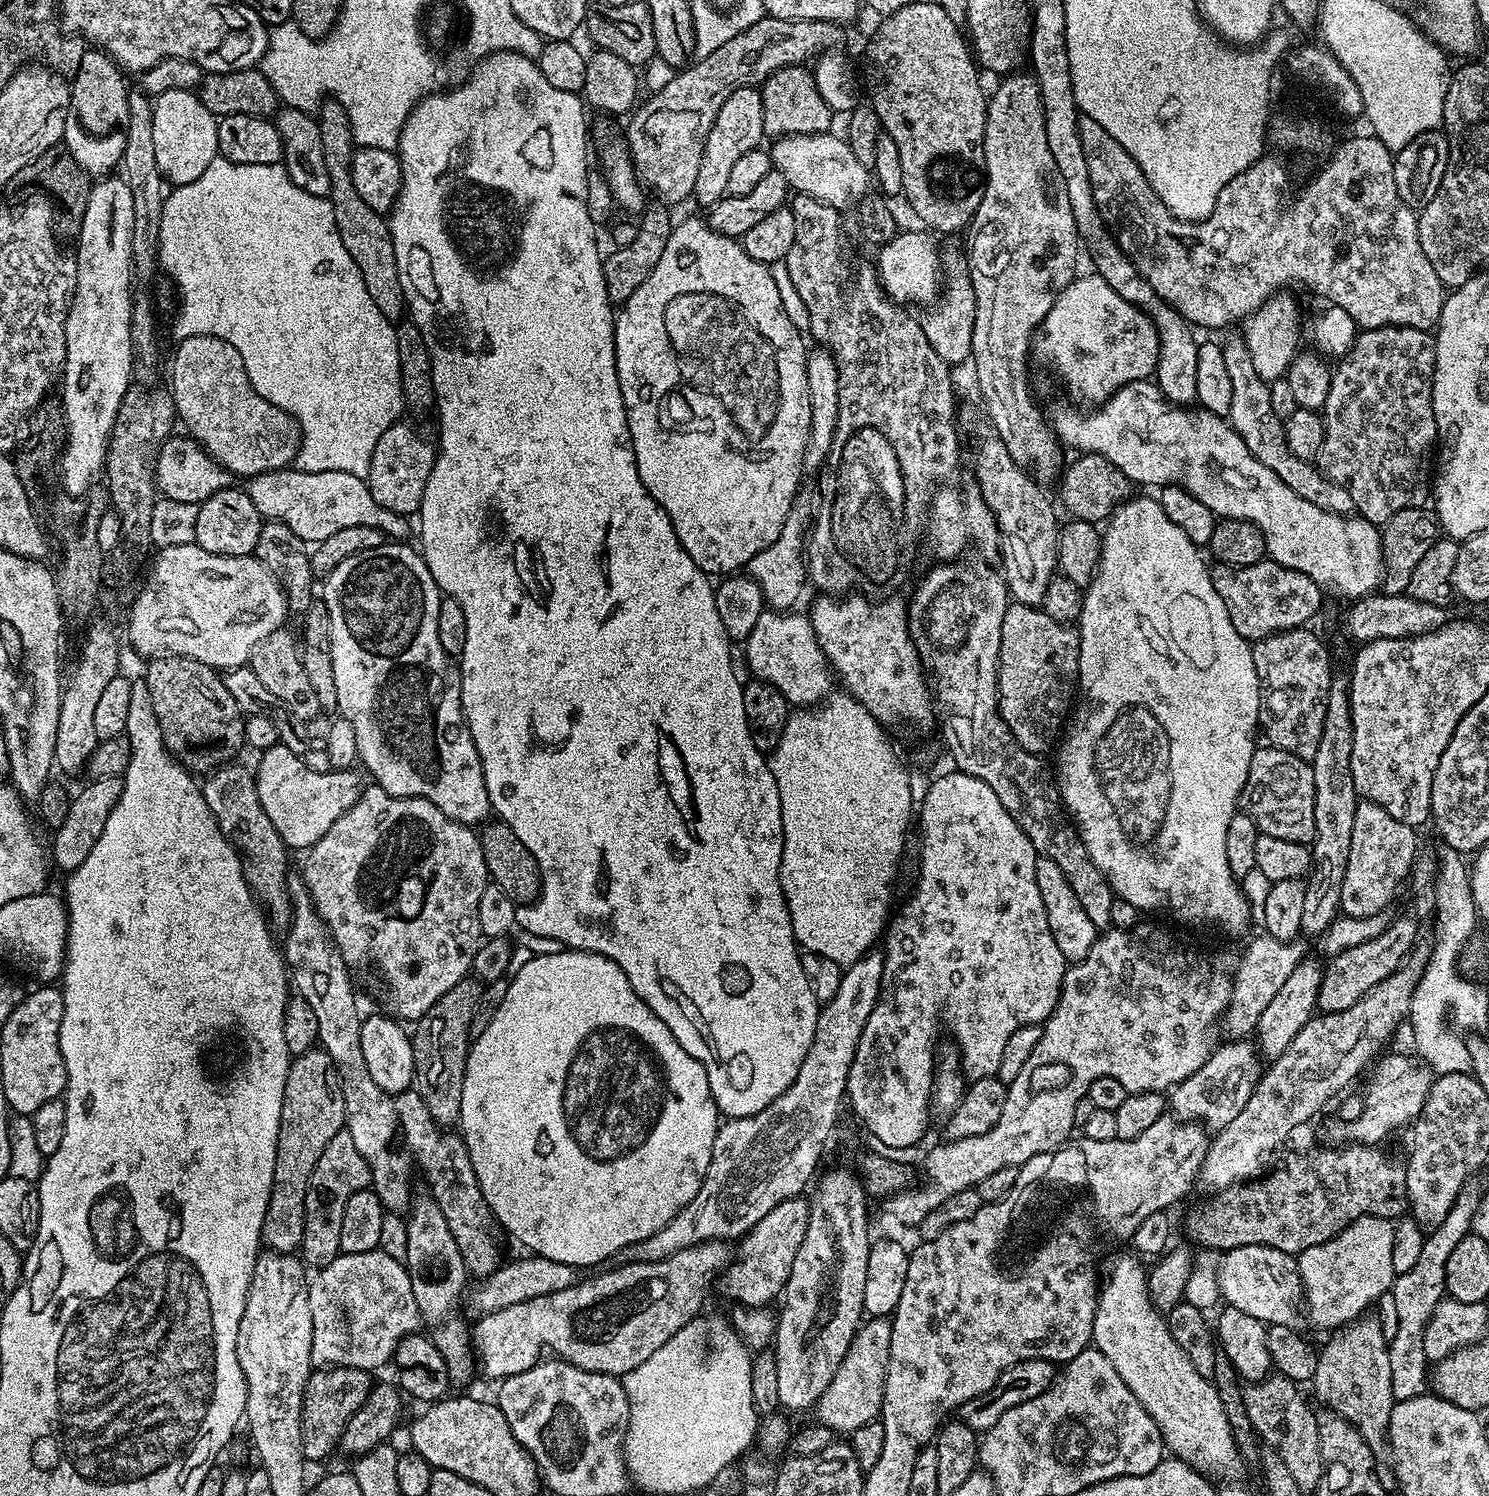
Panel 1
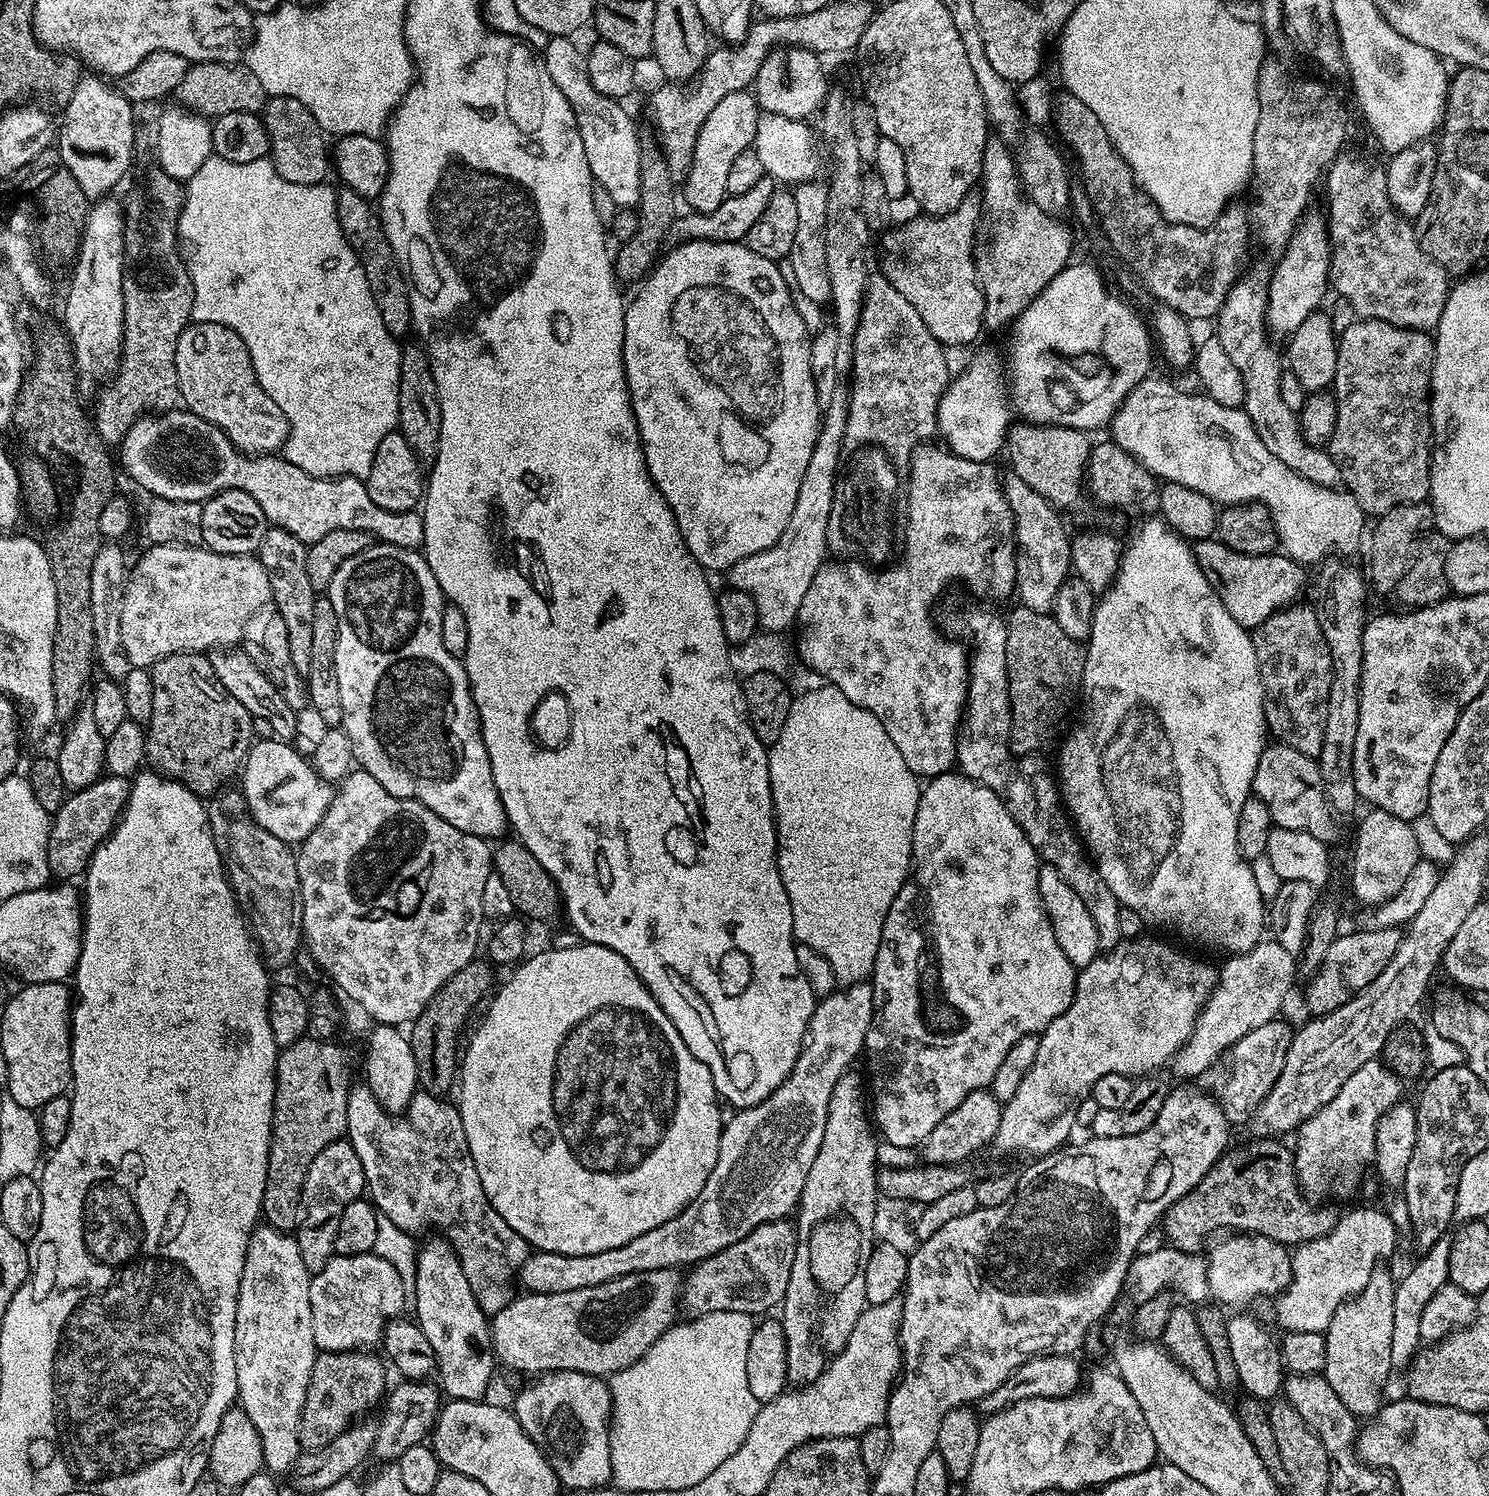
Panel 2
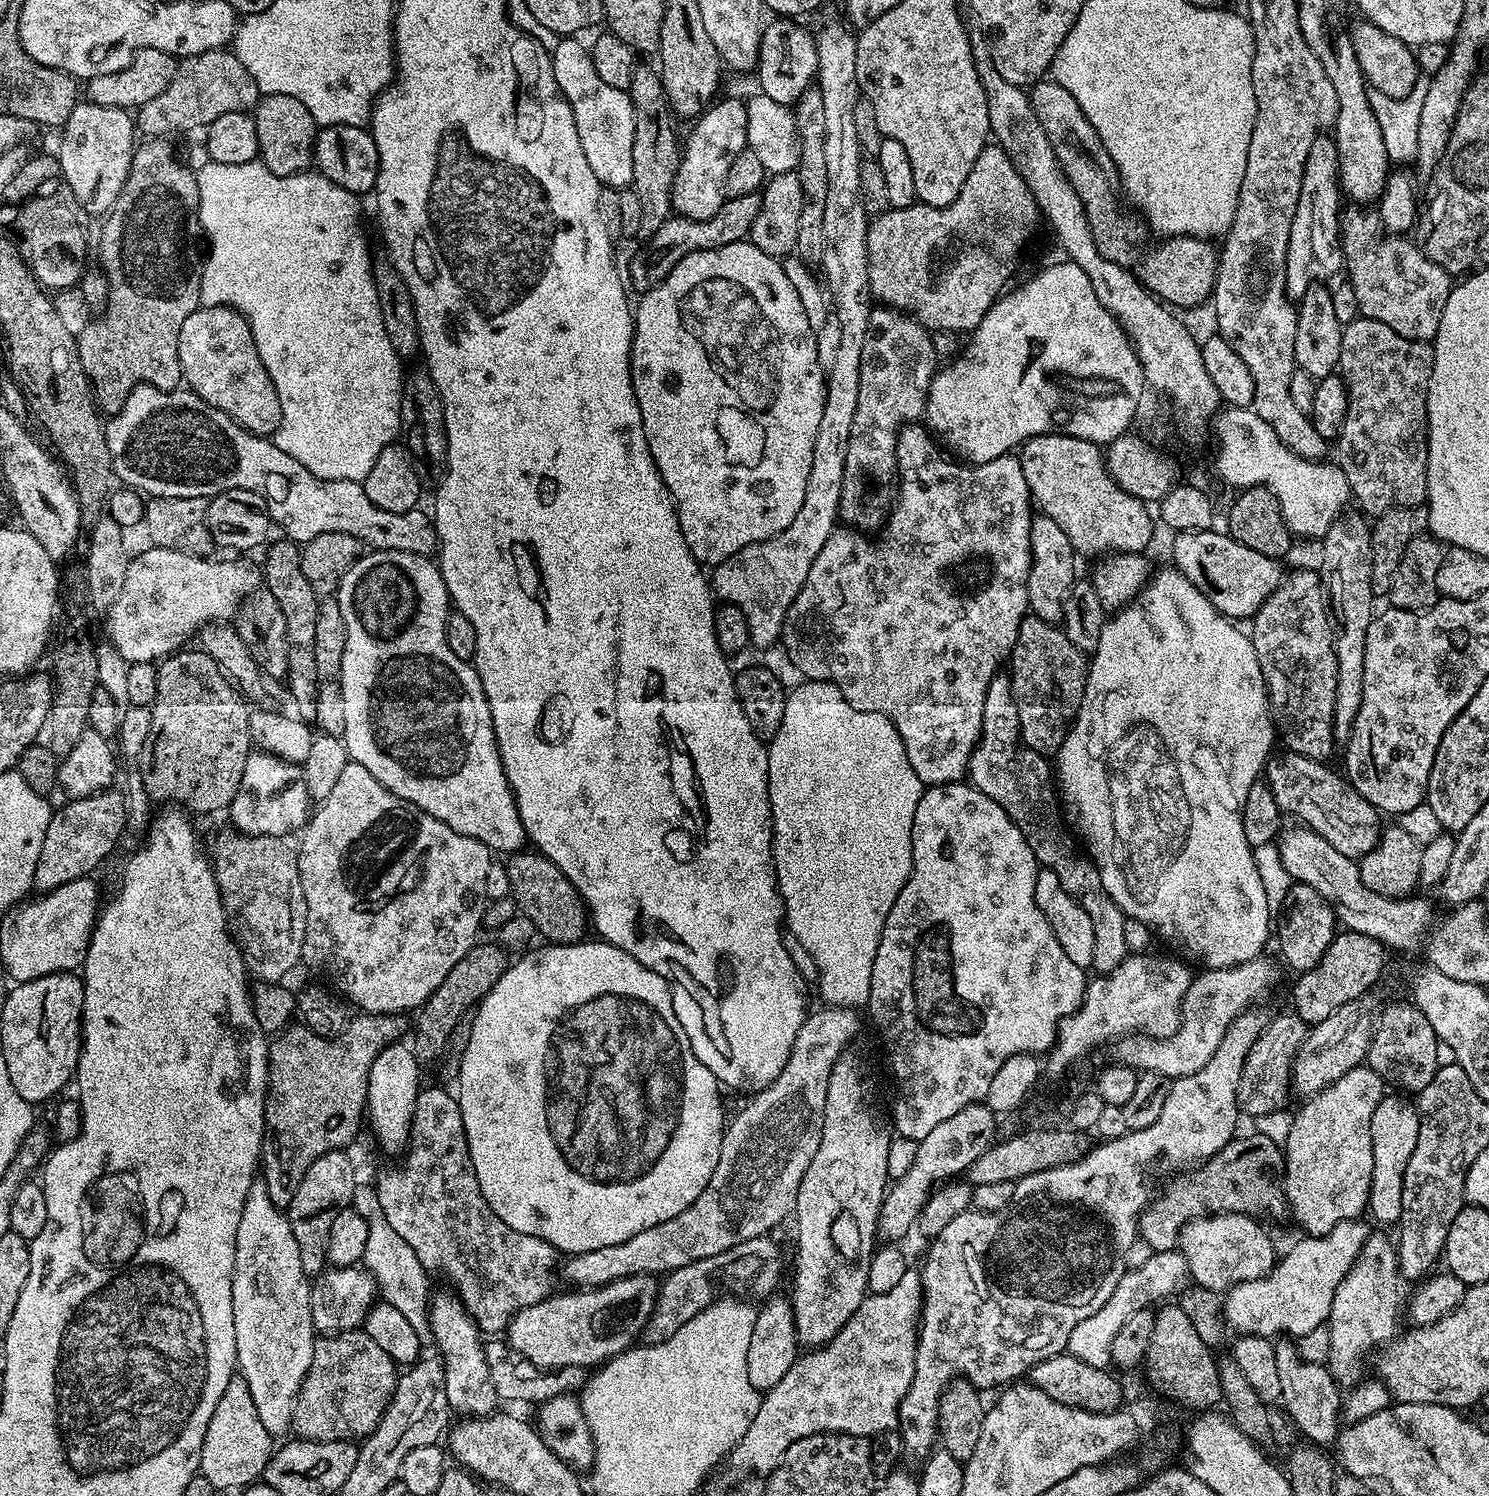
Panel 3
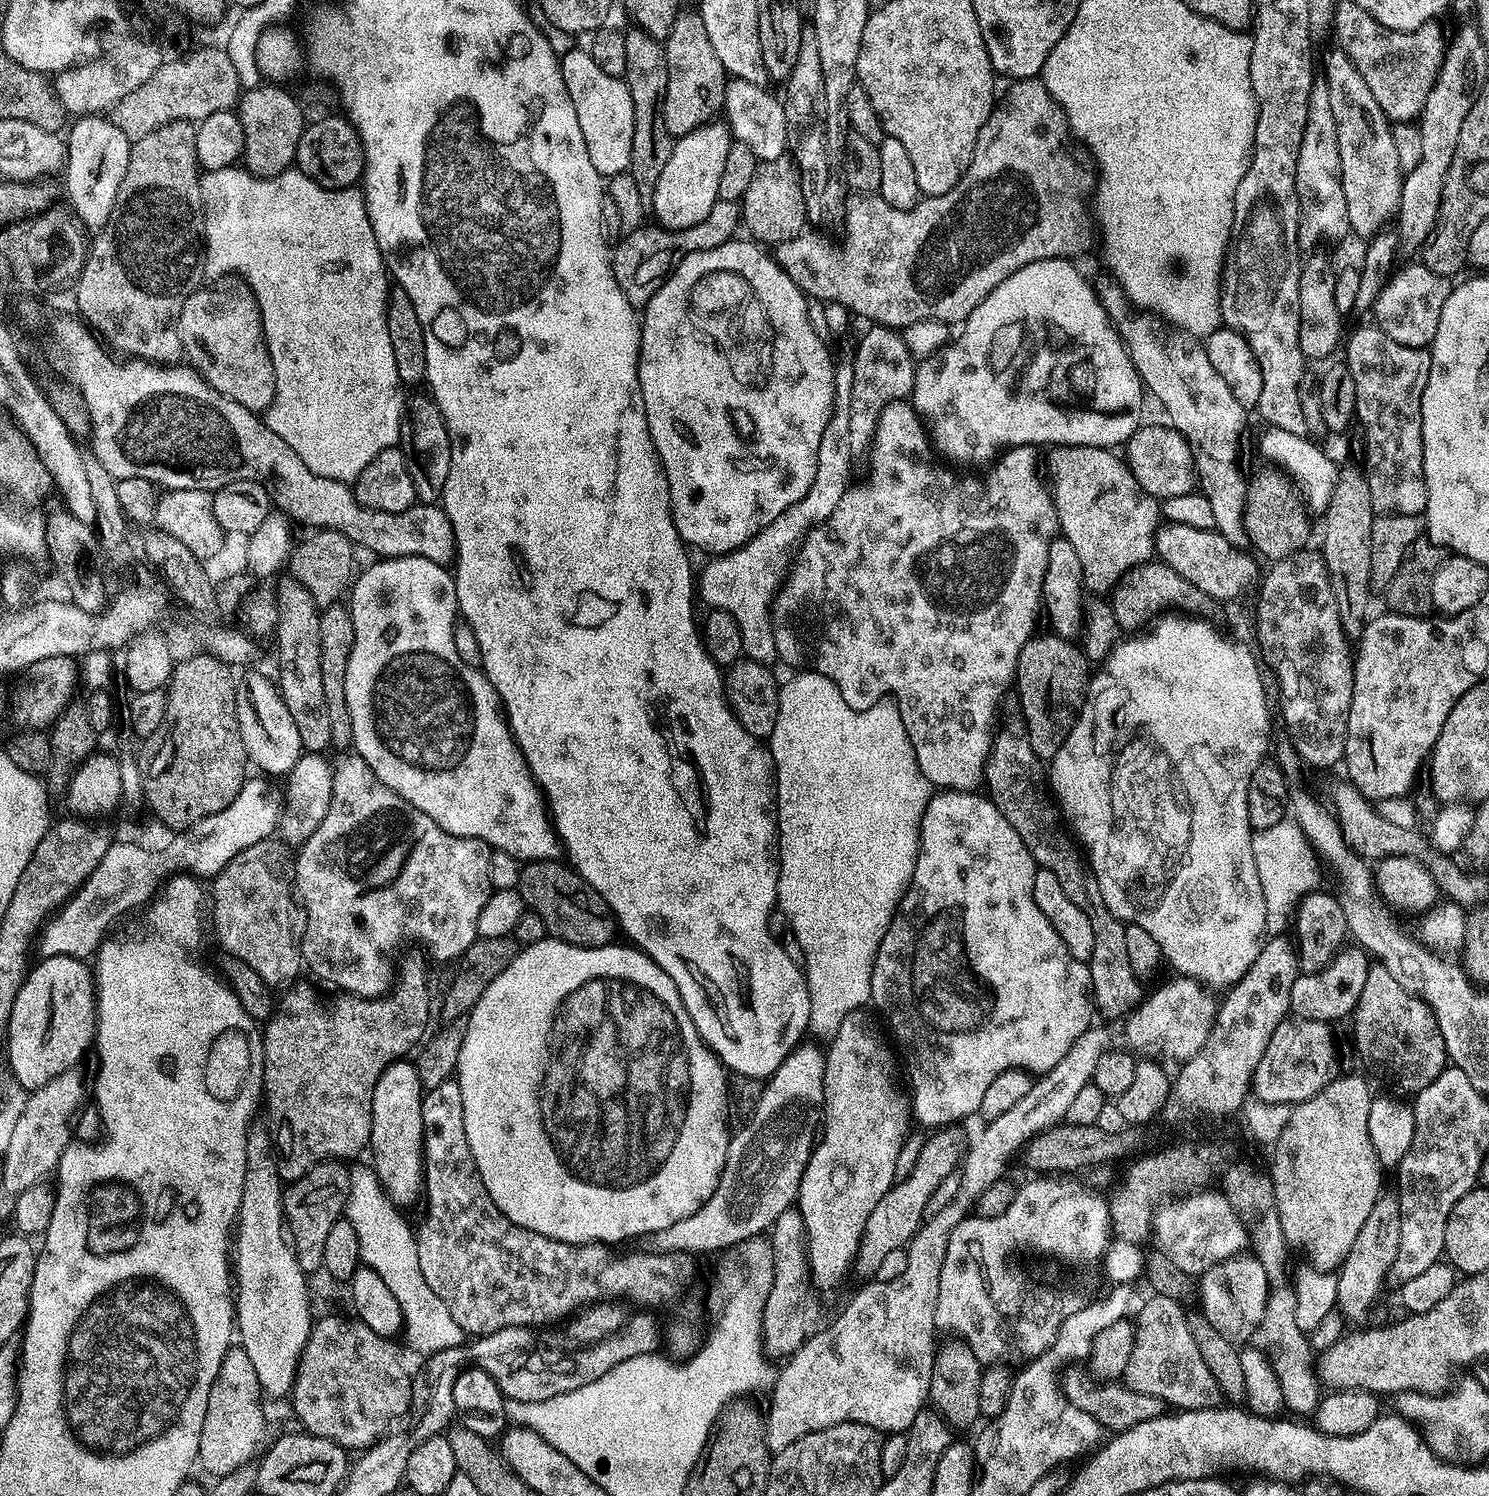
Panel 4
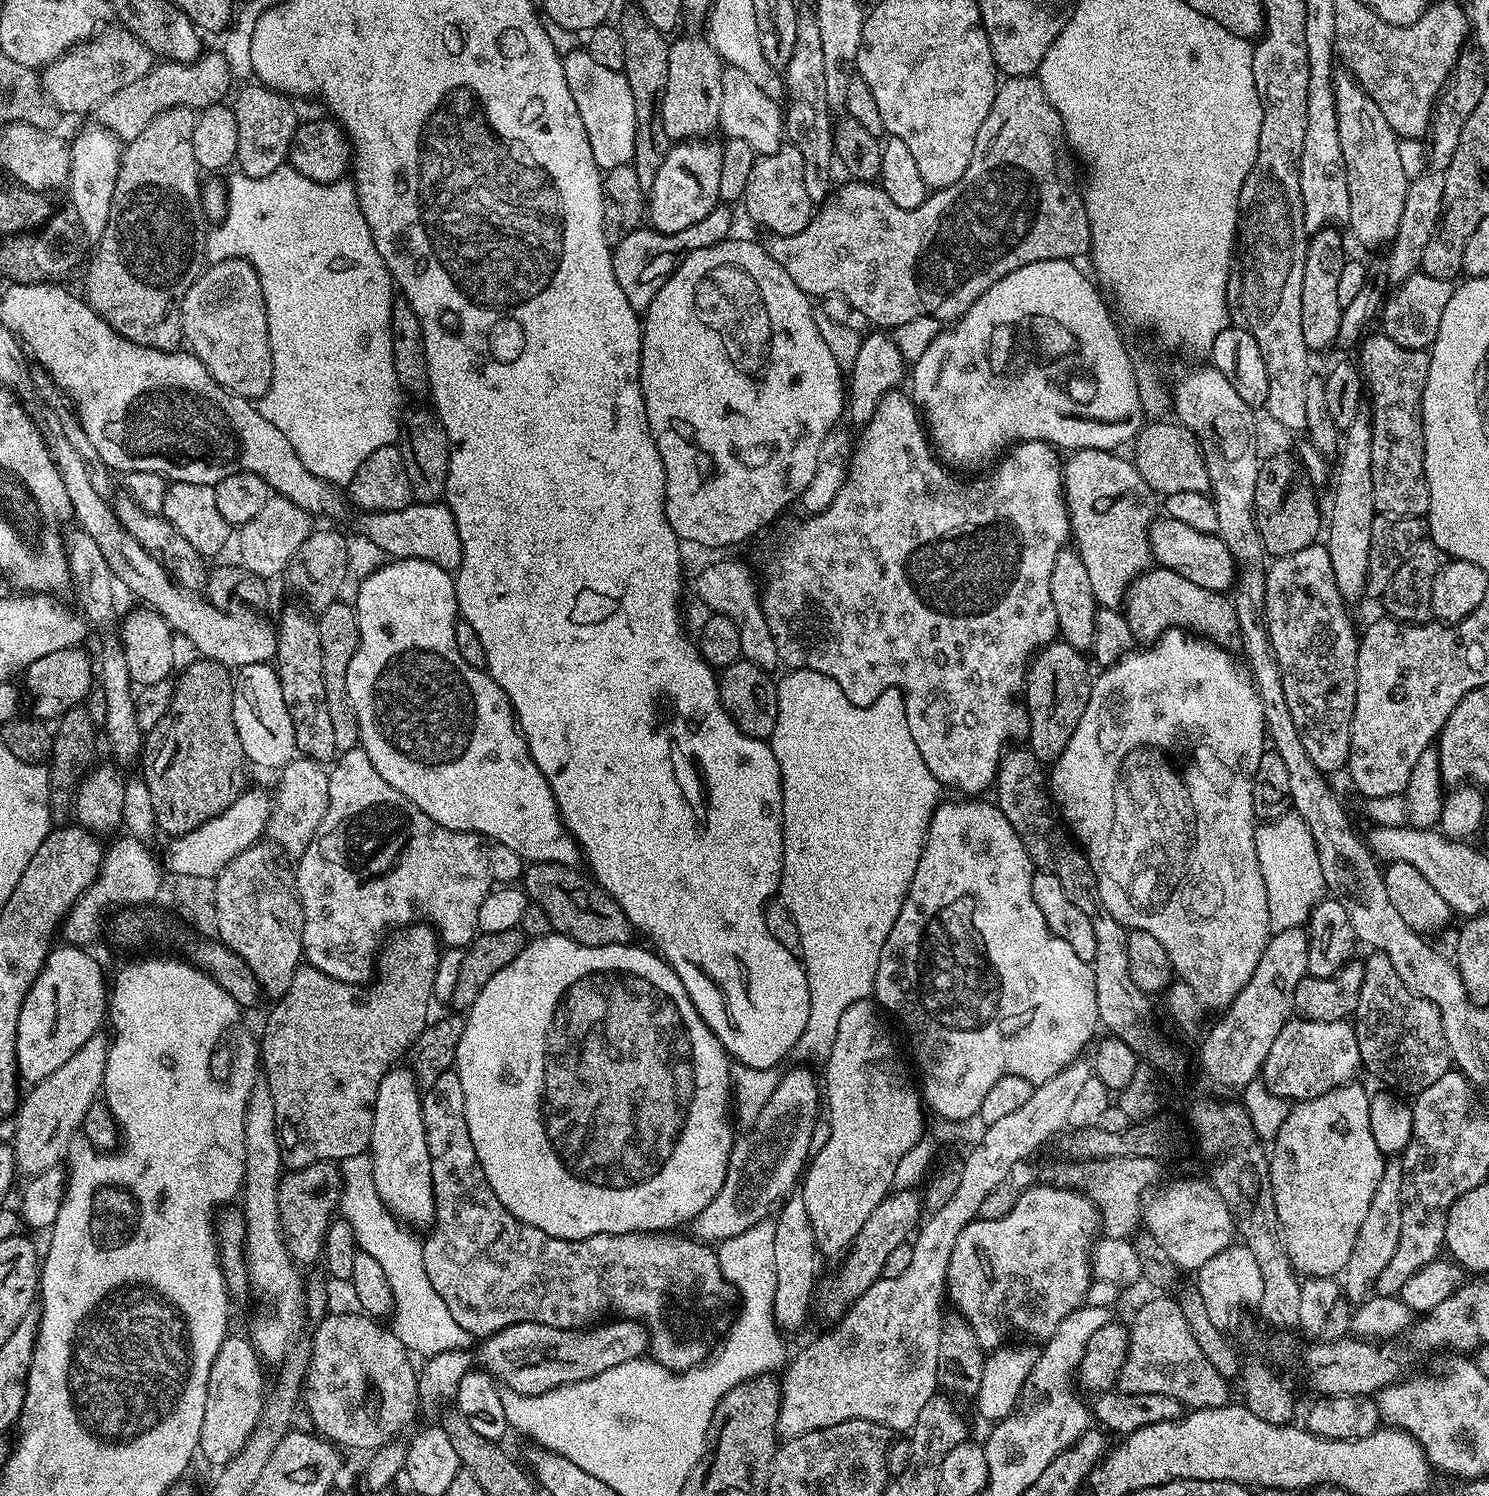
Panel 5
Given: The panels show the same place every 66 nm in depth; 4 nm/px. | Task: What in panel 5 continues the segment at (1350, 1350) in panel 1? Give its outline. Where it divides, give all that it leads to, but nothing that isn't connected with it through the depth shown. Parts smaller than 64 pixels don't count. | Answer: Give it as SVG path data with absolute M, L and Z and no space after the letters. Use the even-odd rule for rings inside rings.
M1392 1158L1385 1163L1384 1173L1378 1182L1378 1190L1374 1190L1374 1198L1370 1201L1370 1211L1358 1229L1358 1238L1354 1238L1354 1250L1350 1250L1350 1258L1342 1273L1342 1292L1353 1305L1359 1306L1373 1295L1378 1274L1386 1270L1390 1258L1394 1258L1394 1250L1398 1250L1398 1234L1402 1234L1402 1174L1404 1165L1399 1159Z

